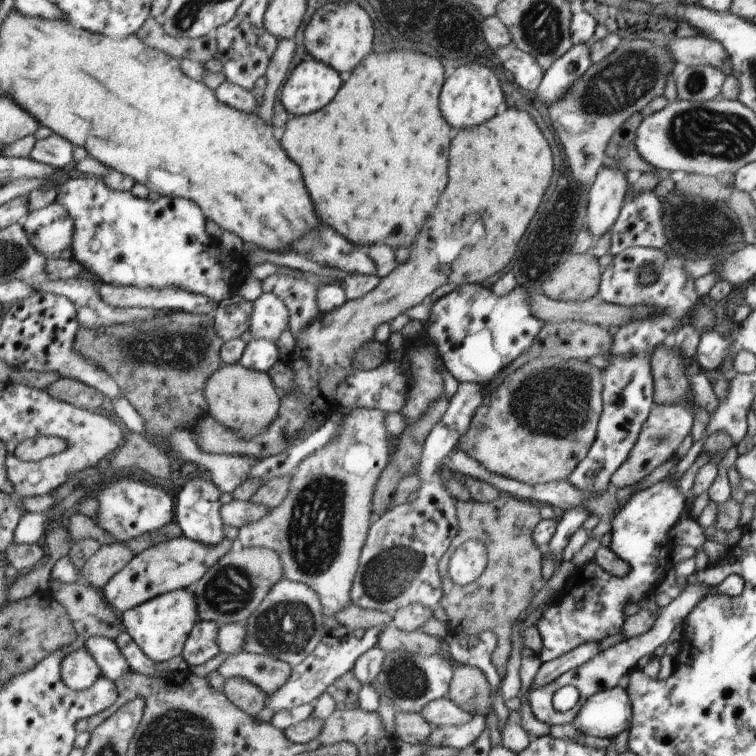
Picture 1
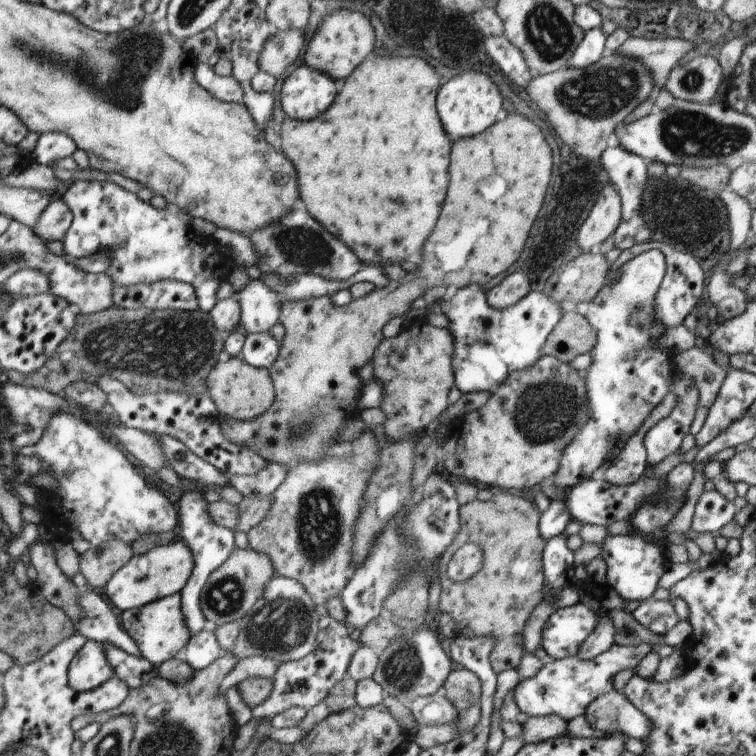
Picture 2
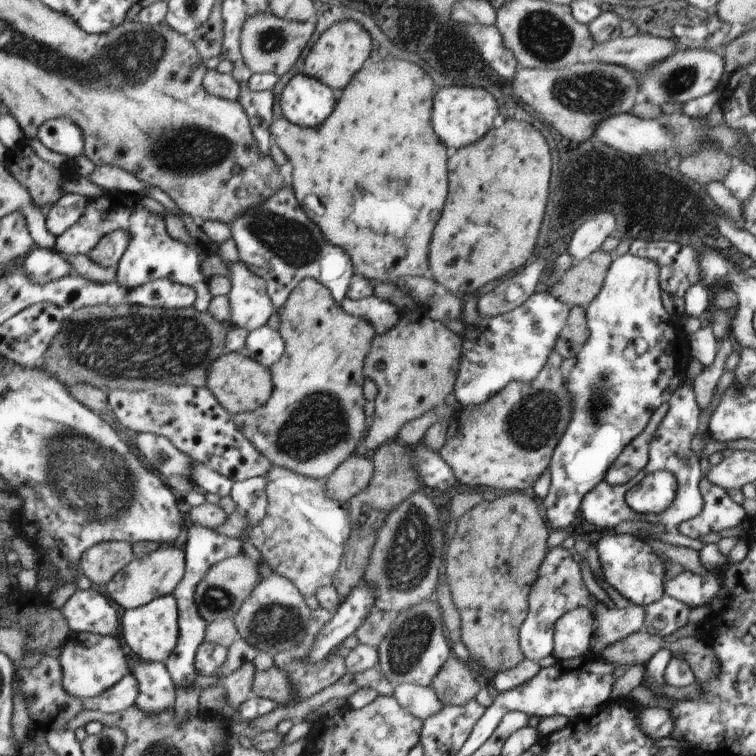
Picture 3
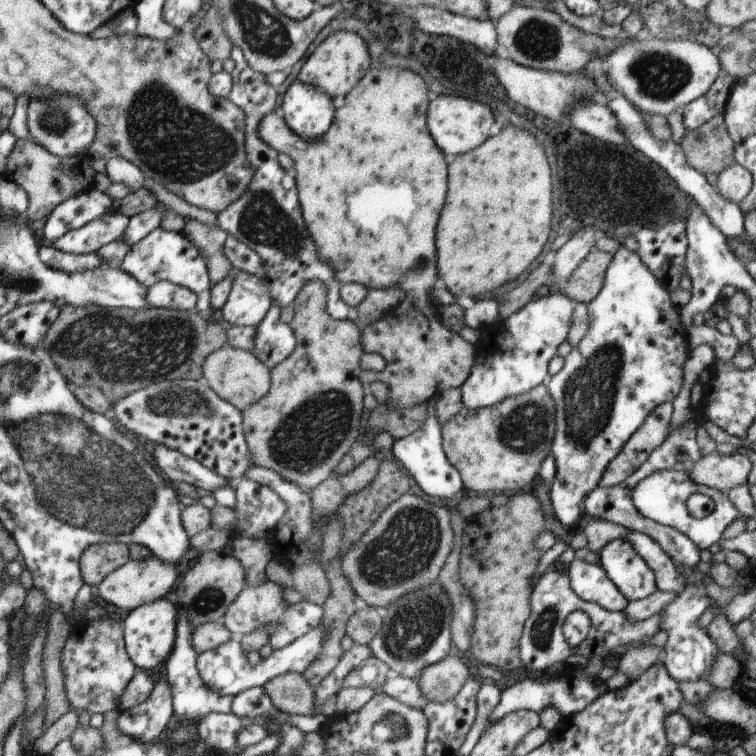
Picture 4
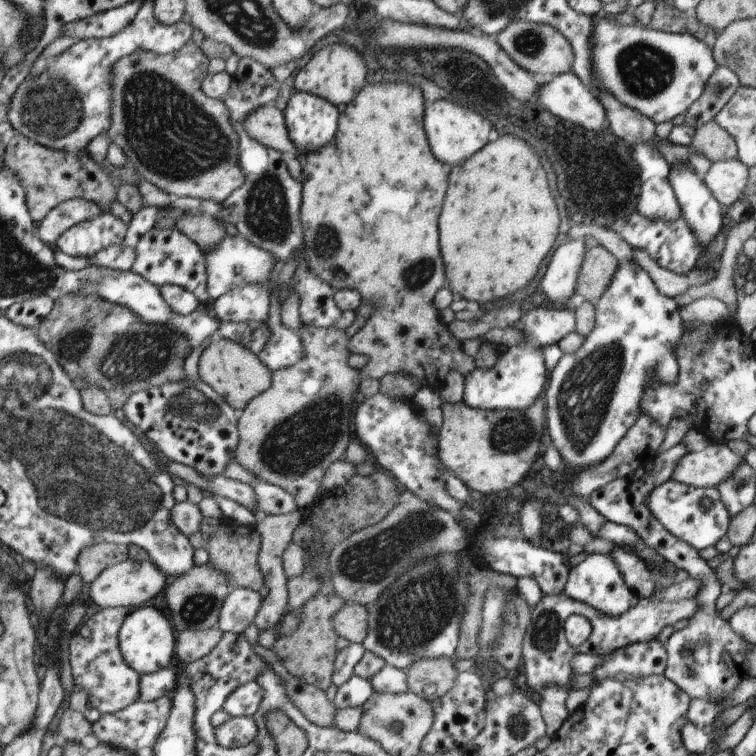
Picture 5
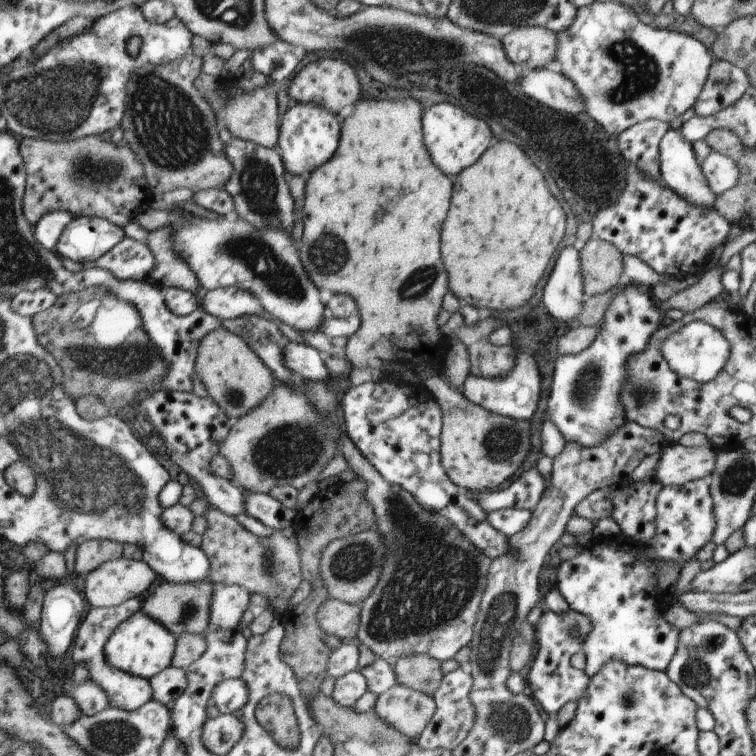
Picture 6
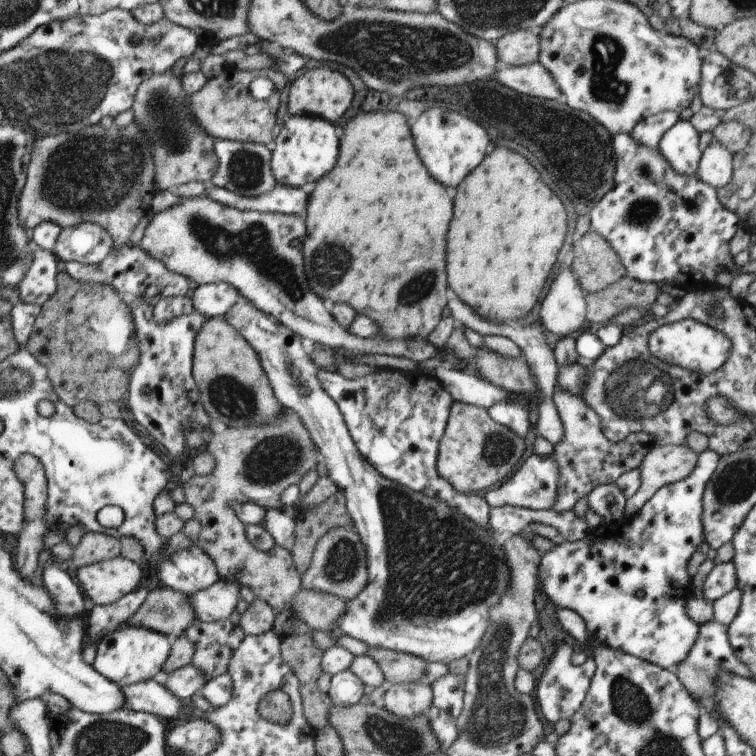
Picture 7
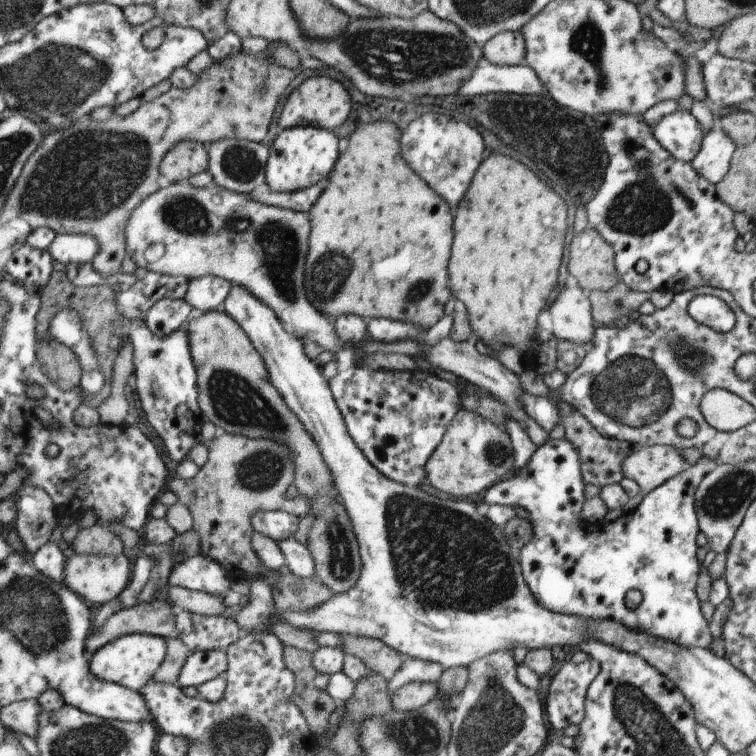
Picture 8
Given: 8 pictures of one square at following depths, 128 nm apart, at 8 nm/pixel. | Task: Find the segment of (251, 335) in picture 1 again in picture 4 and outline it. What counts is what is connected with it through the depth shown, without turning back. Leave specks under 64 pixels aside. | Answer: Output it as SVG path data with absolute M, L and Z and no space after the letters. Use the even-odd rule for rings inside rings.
M233 270L235 282L230 298L222 308L222 316L230 326L258 328L272 306L271 291L259 275Z

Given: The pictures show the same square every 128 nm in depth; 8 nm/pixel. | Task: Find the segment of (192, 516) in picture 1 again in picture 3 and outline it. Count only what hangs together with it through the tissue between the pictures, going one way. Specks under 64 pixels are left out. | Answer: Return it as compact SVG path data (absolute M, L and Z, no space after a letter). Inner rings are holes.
M192 524L187 529L187 542L184 552L187 553L187 575L183 576L182 582L173 592L176 600L179 600L179 647L175 648L174 654L166 660L165 664L176 686L182 688L182 690L188 690L188 688L196 688L196 674L198 672L194 664L194 656L196 656L198 646L204 641L206 627L208 626L208 623L202 618L201 614L198 614L198 608L196 608L194 595L197 584L214 564L242 552L242 541L239 538L219 534L210 528L204 528L200 524Z

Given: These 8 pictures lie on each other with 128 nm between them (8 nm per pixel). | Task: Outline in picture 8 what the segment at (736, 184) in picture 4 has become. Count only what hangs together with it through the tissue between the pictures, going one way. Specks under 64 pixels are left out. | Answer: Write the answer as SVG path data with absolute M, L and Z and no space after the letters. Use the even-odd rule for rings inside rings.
M712 128L704 133L700 152L691 164L700 173L703 173L712 184L722 183L731 170L735 151L738 145L723 130Z

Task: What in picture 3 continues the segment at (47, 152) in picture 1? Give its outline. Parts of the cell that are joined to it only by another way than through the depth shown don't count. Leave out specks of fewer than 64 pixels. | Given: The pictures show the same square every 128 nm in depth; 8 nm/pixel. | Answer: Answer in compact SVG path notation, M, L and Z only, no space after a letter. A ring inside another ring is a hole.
M72 118L50 120L40 128L39 140L50 150L65 154L74 161L85 154L86 134Z

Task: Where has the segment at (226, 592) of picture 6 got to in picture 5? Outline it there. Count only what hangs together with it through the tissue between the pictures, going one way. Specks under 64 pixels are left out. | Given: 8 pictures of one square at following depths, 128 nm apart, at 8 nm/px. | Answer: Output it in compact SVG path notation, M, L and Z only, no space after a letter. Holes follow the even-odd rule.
M232 588L223 610L220 611L219 622L216 626L224 633L243 634L246 628L255 622L262 602L264 598L260 592L245 588Z

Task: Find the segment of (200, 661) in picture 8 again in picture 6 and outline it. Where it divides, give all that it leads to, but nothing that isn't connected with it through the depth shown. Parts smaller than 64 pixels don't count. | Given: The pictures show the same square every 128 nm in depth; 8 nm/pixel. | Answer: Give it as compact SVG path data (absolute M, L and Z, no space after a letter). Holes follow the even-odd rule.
M171 666L159 672L150 680L150 683L154 693L154 700L160 704L172 706L177 697L182 694L186 684L188 684L188 678L186 678L184 669Z

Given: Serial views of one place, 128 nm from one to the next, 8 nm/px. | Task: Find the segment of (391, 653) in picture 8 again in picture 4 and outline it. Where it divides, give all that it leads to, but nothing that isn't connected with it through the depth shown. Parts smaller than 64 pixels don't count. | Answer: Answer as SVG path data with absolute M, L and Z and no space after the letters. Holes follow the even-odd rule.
M447 656L438 664L428 667L417 678L418 686L430 702L444 704L452 700L462 690L466 681L470 680L468 666L469 661L464 658Z

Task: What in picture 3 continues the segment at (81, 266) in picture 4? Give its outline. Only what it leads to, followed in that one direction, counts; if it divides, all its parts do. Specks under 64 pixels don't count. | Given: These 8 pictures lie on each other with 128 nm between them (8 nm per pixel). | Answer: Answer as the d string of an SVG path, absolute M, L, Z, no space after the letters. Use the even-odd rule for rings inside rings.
M40 247L24 260L23 265L36 284L56 282L72 272L72 262L66 260L66 255L57 248L48 250Z

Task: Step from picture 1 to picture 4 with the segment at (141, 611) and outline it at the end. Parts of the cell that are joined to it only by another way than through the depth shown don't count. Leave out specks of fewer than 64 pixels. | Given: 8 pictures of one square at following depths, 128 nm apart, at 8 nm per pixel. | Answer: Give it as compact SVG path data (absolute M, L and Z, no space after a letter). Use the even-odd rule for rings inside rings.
M168 598L155 600L152 604L144 604L134 611L129 611L124 620L123 639L126 641L127 652L138 670L156 670L174 654L174 616L176 610L168 602Z

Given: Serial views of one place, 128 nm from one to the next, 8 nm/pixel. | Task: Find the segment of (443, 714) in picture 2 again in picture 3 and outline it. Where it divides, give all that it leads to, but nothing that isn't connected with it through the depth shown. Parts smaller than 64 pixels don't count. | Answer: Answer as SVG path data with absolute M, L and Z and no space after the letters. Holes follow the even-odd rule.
M399 683L394 685L393 697L396 698L398 704L416 718L426 720L432 714L438 714L446 705L442 704L435 690L416 686L410 683Z

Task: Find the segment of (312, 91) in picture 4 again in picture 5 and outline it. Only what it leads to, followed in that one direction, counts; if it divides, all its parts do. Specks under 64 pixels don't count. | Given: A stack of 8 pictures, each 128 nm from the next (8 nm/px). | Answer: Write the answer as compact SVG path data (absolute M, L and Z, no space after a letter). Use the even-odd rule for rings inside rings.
M295 90L286 109L290 138L298 152L318 152L330 144L338 130L338 107L323 97Z

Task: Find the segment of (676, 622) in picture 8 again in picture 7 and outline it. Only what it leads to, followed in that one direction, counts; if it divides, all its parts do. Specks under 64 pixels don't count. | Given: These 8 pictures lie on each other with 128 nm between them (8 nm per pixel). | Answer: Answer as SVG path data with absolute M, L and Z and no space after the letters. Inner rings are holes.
M709 449L698 456L698 464L691 475L662 488L634 516L612 522L606 521L581 540L565 540L562 544L556 544L549 552L544 552L536 574L540 579L540 587L550 602L558 609L572 610L582 616L586 622L587 632L595 634L599 643L622 650L664 669L674 669L683 663L702 632L700 624L694 622L686 612L686 602L690 596L688 560L704 540L703 496L718 470L720 457ZM533 452L511 479L505 484L500 484L499 488L492 488L492 491L486 492L482 496L492 508L509 505L524 509L550 511L562 494L559 490L562 475L554 452L548 457ZM638 590L644 592L642 598L636 596Z

